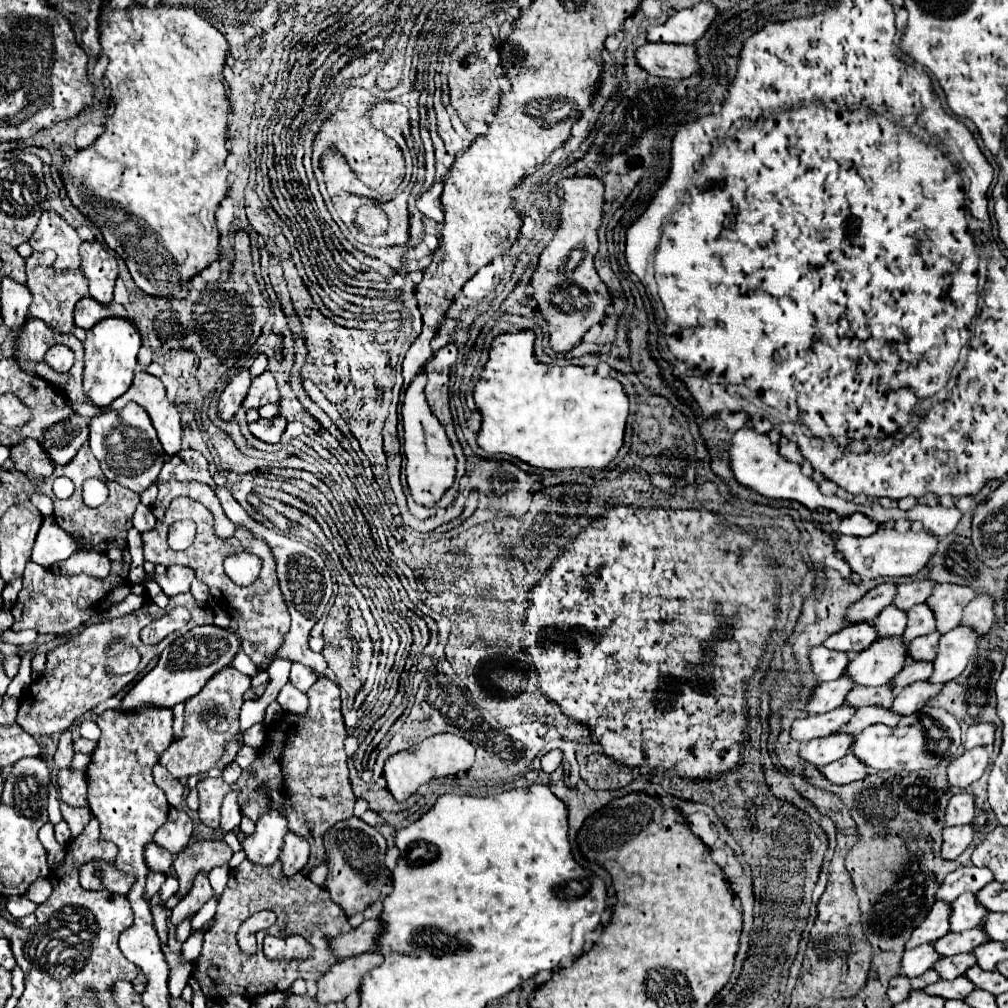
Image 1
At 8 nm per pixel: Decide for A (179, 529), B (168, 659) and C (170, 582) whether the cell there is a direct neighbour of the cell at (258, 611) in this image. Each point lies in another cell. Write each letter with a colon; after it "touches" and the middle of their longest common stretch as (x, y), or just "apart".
A: touches (193, 540)
B: touches (237, 635)
C: touches (185, 566)

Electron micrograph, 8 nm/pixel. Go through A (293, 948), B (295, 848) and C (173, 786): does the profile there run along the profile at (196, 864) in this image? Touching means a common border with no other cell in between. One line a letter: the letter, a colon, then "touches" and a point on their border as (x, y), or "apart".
A: apart
B: apart
C: apart

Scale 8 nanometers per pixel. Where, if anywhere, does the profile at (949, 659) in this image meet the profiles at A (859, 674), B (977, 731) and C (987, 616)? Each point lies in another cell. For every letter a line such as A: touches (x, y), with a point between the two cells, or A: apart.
A: apart
B: apart
C: touches (974, 628)

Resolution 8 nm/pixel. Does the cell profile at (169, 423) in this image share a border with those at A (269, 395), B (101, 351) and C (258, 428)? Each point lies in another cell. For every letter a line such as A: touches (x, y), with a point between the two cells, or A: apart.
A: apart
B: touches (115, 399)
C: apart

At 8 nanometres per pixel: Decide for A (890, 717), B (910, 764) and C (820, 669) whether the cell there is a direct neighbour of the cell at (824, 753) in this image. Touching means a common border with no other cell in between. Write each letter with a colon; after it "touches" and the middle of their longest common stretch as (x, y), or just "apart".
A: touches (847, 732)
B: touches (853, 744)
C: apart

